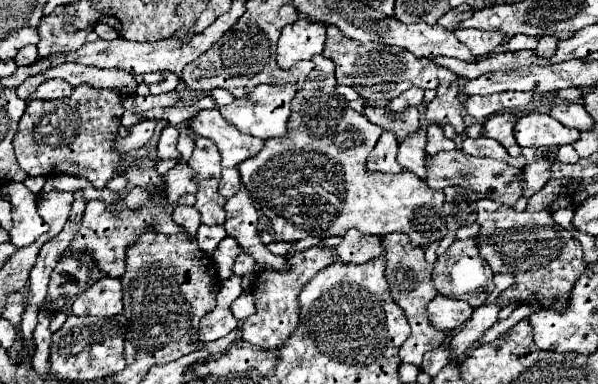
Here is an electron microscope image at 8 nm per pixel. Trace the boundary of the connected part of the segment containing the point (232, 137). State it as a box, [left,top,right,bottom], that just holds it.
[190,109,264,167]

